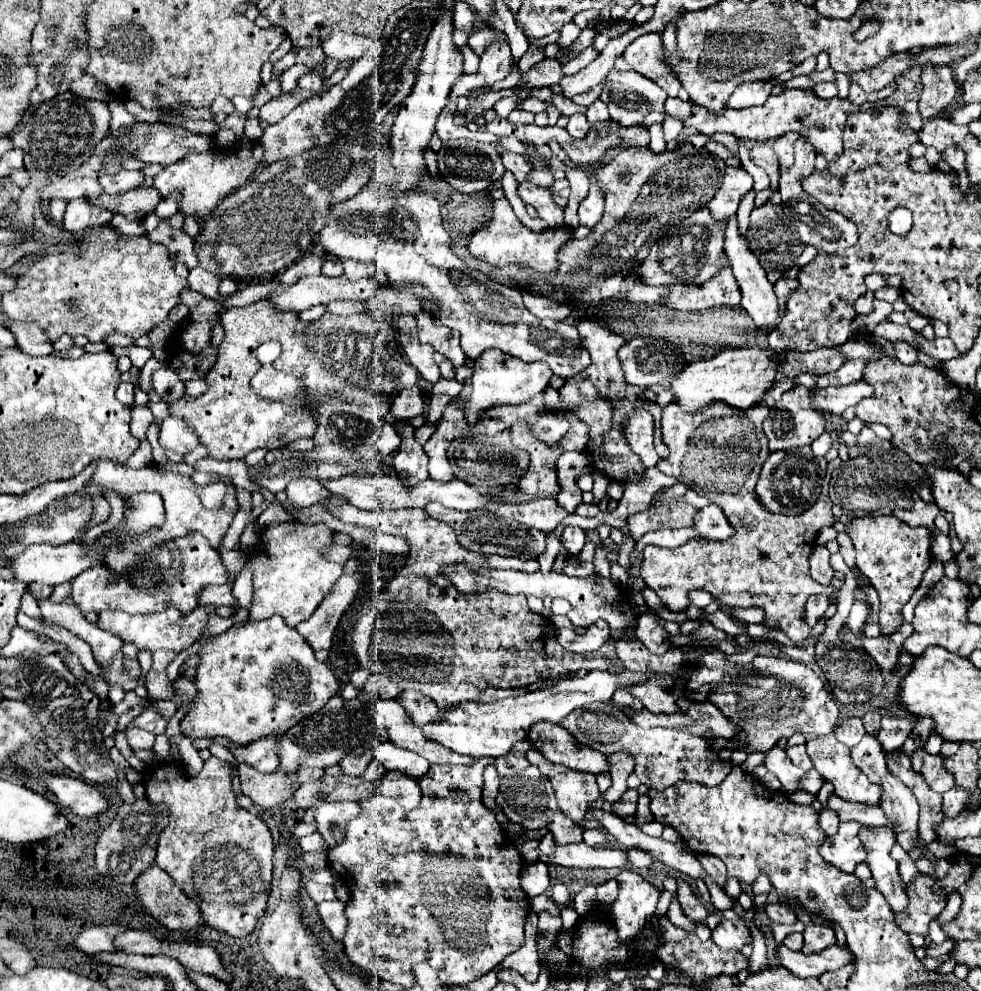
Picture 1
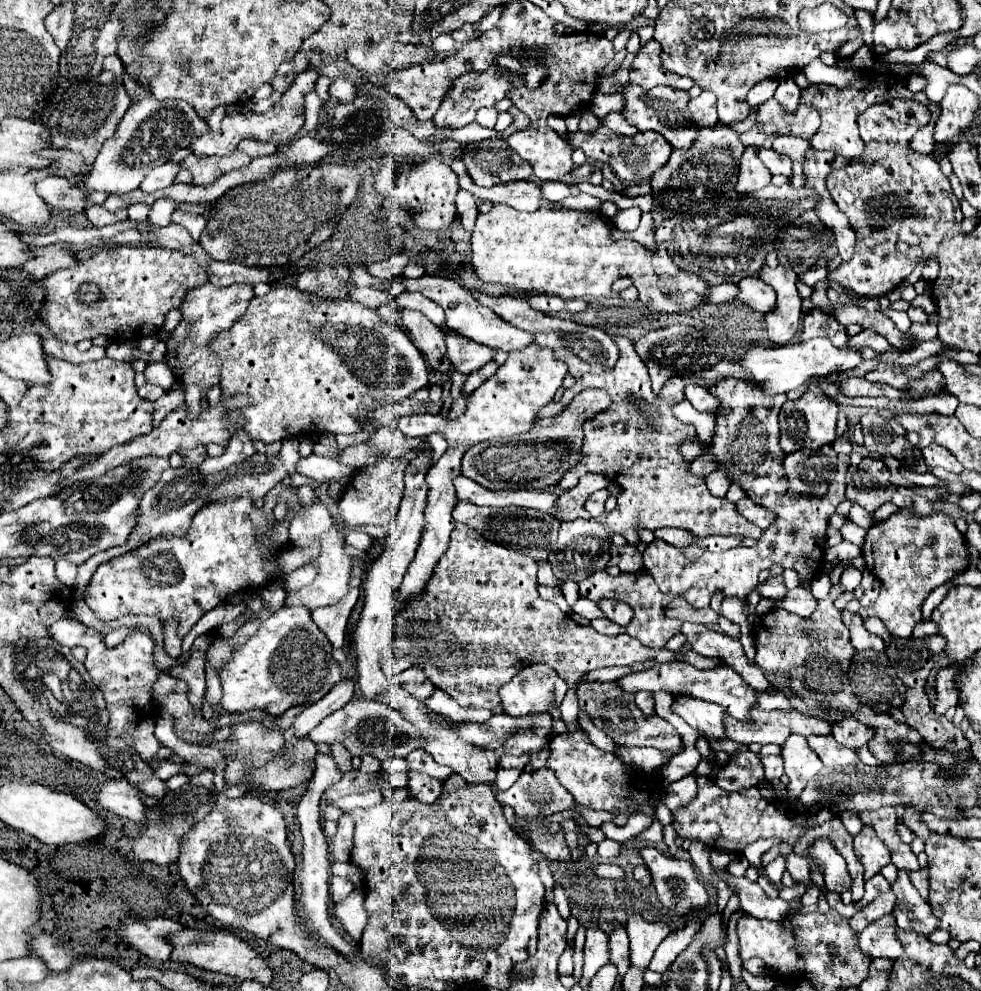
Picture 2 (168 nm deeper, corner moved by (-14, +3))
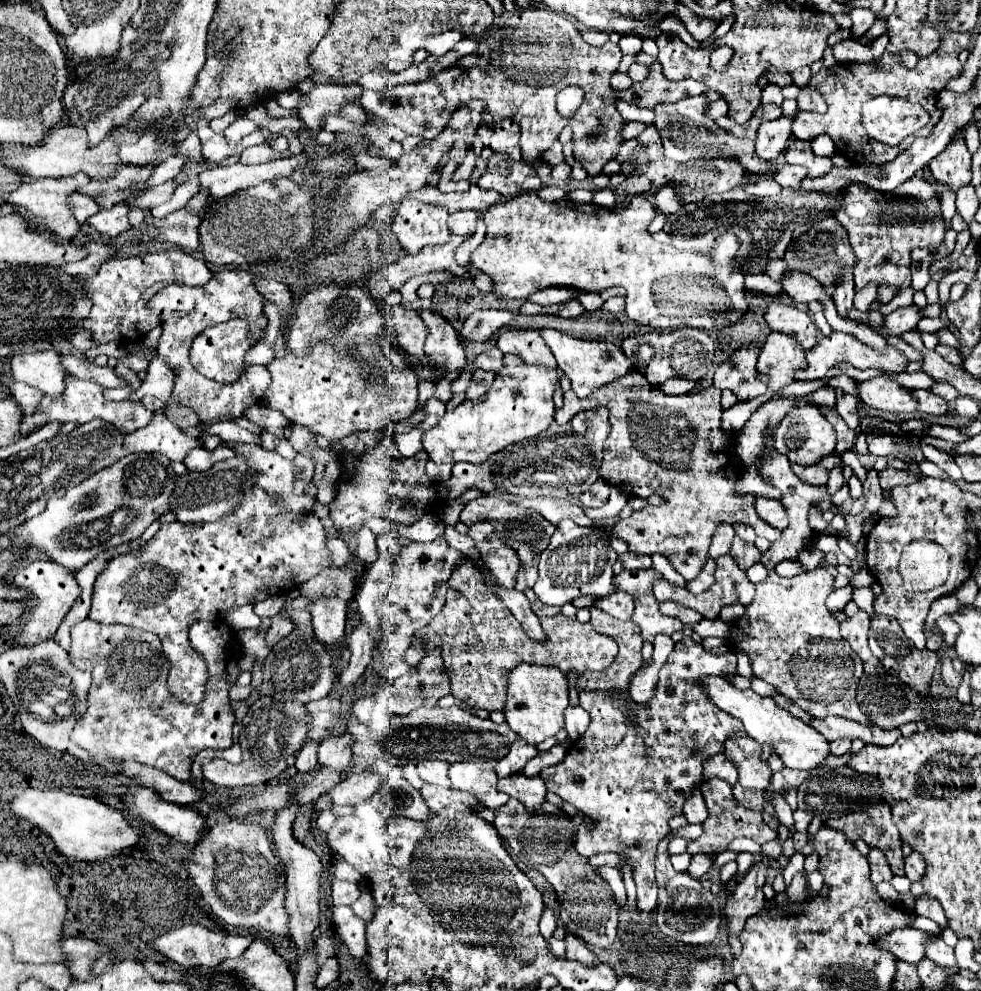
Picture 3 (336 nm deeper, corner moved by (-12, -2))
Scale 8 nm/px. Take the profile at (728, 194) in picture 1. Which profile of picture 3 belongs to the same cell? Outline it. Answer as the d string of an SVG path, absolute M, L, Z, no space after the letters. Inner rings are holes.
M796 108L794 114L788 116L780 116L772 122L764 122L760 124L758 136L756 136L756 156L758 158L778 158L782 154L782 150L786 148L790 136L792 136L792 120L800 114L802 110Z

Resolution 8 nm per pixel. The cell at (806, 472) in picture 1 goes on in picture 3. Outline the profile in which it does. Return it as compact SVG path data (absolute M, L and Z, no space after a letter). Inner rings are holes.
M836 454L828 456L822 460L822 464L816 464L816 466L810 466L810 468L804 468L804 466L792 466L792 470L796 472L796 476L808 484L818 484L818 486L826 486L828 482L828 472L836 466L836 462L840 462L842 466L842 458L838 458Z

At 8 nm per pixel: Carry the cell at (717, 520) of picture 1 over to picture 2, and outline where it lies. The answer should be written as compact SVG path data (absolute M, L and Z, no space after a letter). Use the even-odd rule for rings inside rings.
M742 497L740 501L734 503L736 505L736 511L740 511L740 515L748 521L752 521L754 525L758 525L760 529L766 529L772 521L774 521L774 513L760 507L760 505L754 505L748 497Z

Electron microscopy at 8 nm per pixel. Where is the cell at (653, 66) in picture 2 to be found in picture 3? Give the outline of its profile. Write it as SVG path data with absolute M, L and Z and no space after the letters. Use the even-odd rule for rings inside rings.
M536 8L506 14L502 18L500 30L489 38L494 46L517 48L508 52L486 50L470 54L454 66L418 84L404 84L386 92L364 90L360 98L362 106L374 116L382 116L386 122L394 124L406 134L420 134L426 140L434 140L458 108L466 106L472 100L481 100L484 102L484 124L508 116L518 122L522 159L538 172L544 186L552 186L550 166L542 164L542 152L551 147L565 126L571 126L573 131L575 159L594 177L602 174L602 168L608 160L618 156L618 148L624 142L620 134L620 126L624 124L624 120L616 110L618 100L626 100L640 108L654 108L660 102L678 102L682 98L708 92L702 82L668 82L662 76L661 64L650 66L647 78L643 82L634 83L626 92L612 90L608 72L617 69L617 55L623 55L619 46L606 42L604 46L594 48L582 40L580 32L568 19L550 10ZM508 66L522 66L522 69L515 72L512 68L508 70ZM567 85L580 86L584 92L582 106L573 123L572 119L562 118L556 108L556 96Z

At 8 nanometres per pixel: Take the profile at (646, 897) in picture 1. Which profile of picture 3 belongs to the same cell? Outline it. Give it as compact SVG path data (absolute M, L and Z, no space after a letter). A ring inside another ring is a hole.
M686 636L674 646L662 666L658 686L648 704L638 704L622 692L582 690L580 704L590 712L592 724L588 732L572 744L564 762L540 774L548 790L598 820L592 832L578 834L576 850L582 856L616 852L632 862L638 908L642 912L656 908L654 856L658 840L670 832L668 820L682 814L686 796L702 786L704 760L724 752L724 744L730 738L746 736L738 718L718 710L718 706L702 694L698 678L706 676L736 676L736 654L710 654L702 644Z

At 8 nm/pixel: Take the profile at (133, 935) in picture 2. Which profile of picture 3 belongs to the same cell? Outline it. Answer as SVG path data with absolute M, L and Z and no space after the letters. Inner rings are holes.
M190 924L190 926L182 926L178 930L170 930L166 934L156 936L154 942L152 942L152 946L160 954L164 954L170 960L178 962L180 966L186 966L186 968L192 968L192 966L208 966L208 968L214 968L214 966L218 966L220 962L224 962L228 958L238 958L240 954L244 954L246 946L250 946L252 940L254 940L254 936L224 934L224 932L208 930L206 926L200 926L200 924Z

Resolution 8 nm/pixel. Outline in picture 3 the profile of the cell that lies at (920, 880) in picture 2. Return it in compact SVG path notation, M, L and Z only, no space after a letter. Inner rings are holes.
M928 894L916 898L916 908L914 908L914 912L916 912L918 916L926 916L926 918L934 920L940 928L948 928L948 918L944 916L942 904L940 904L936 898L928 896Z

